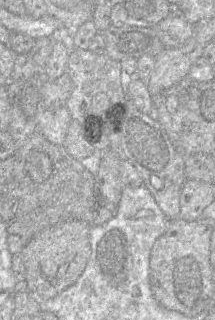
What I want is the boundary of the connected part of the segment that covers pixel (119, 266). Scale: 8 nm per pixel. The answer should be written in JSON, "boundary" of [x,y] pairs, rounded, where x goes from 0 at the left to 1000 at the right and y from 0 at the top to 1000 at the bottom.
{"boundary":[[[549,716],[498,728],[460,756],[451,809],[474,853],[521,894],[553,894],[591,863],[595,769]]]}

